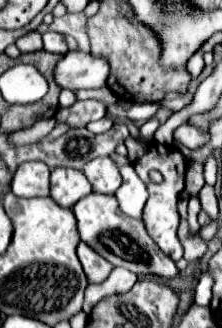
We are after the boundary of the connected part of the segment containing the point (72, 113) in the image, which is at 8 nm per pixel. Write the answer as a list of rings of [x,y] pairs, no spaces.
[[[85,100],[85,102],[75,102],[69,108],[59,108],[55,114],[57,122],[63,122],[71,128],[85,128],[89,122],[99,120],[105,116],[105,106],[97,100]]]

